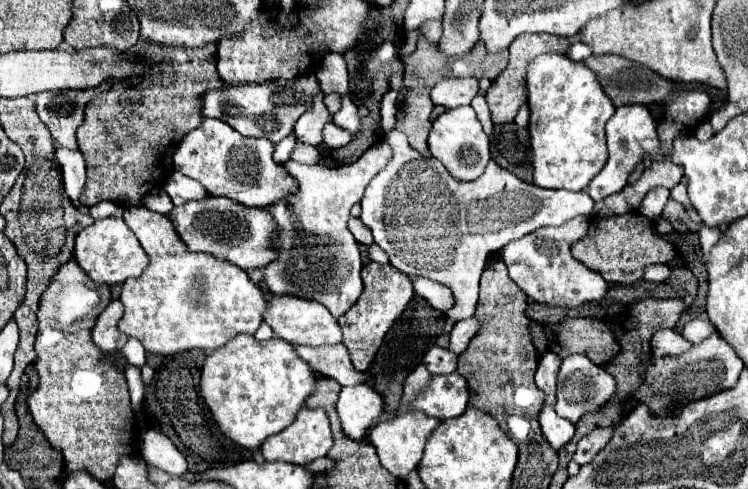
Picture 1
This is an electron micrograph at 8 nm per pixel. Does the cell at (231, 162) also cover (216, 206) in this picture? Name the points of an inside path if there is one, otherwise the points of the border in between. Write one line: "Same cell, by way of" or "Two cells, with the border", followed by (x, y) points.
Two cells, with the border (208, 196), (227, 197), (227, 199), (232, 199), (237, 203), (241, 203), (241, 205), (256, 208), (266, 208)

